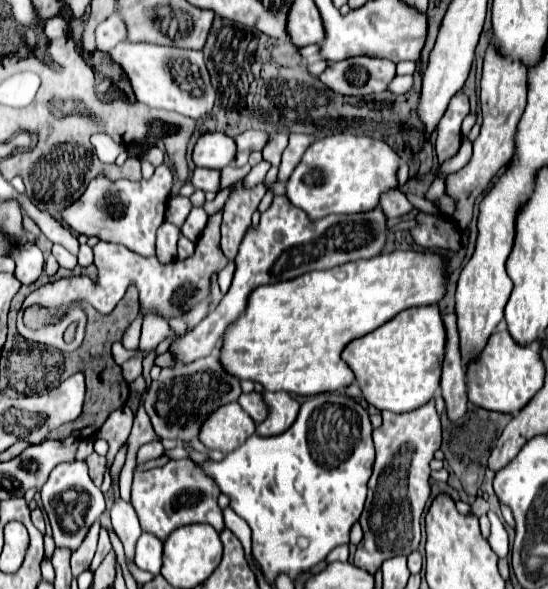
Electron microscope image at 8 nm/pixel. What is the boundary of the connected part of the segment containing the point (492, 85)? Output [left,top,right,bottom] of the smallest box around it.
[445,46,527,228]

